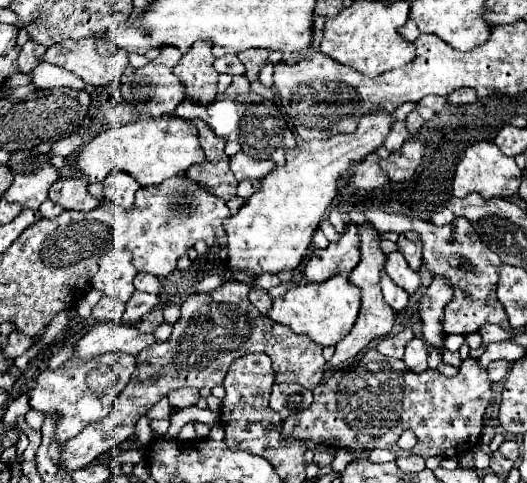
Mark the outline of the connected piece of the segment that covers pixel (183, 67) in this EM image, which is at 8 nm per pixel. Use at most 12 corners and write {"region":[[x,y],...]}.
{"region":[[208,43],[174,67],[186,93],[200,105],[218,95],[218,73]]}

